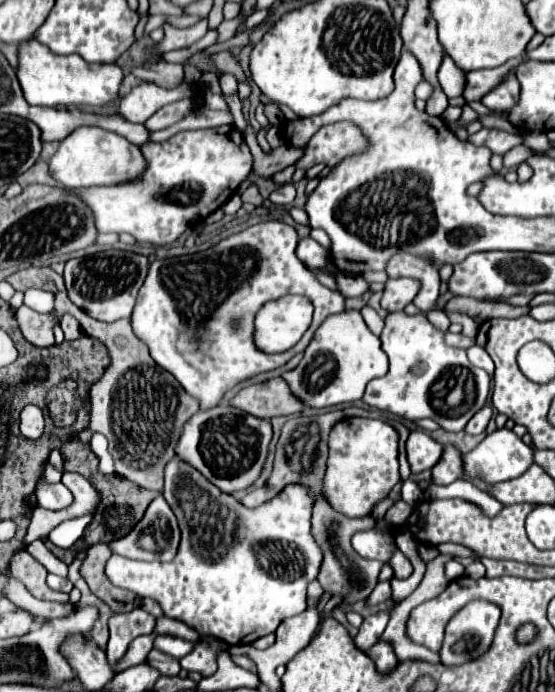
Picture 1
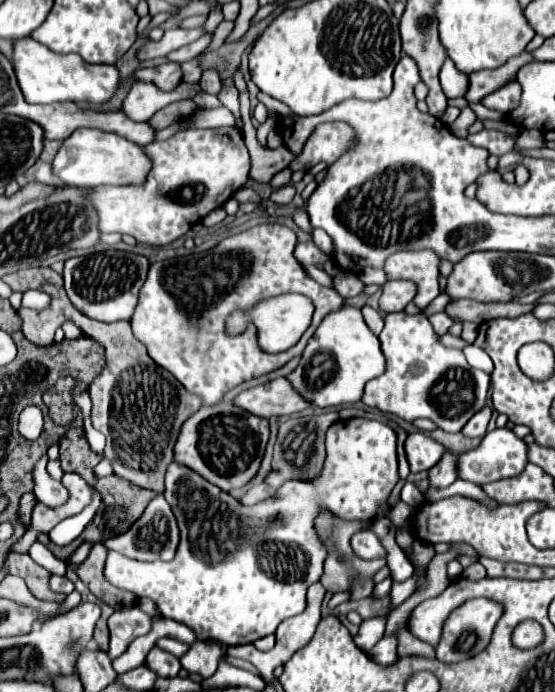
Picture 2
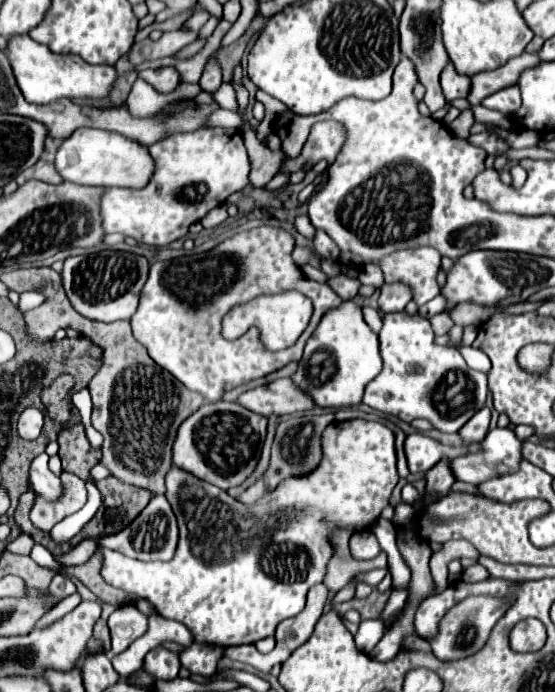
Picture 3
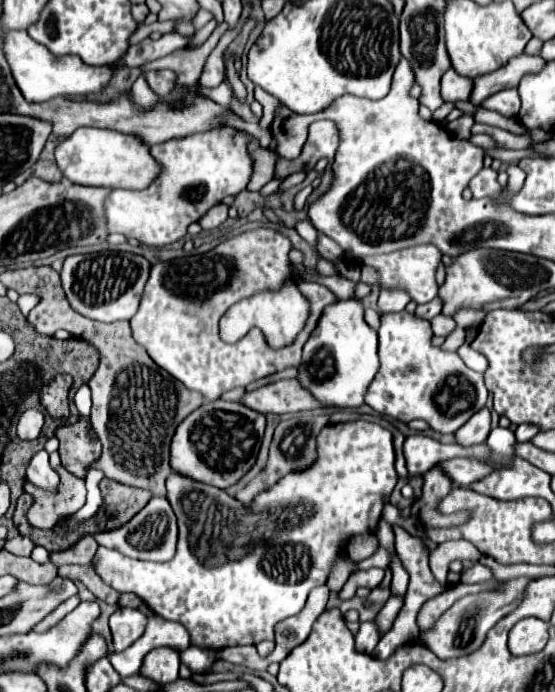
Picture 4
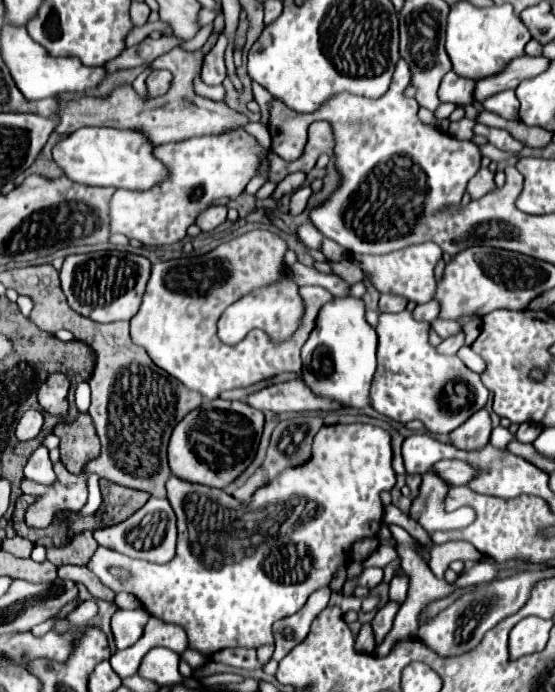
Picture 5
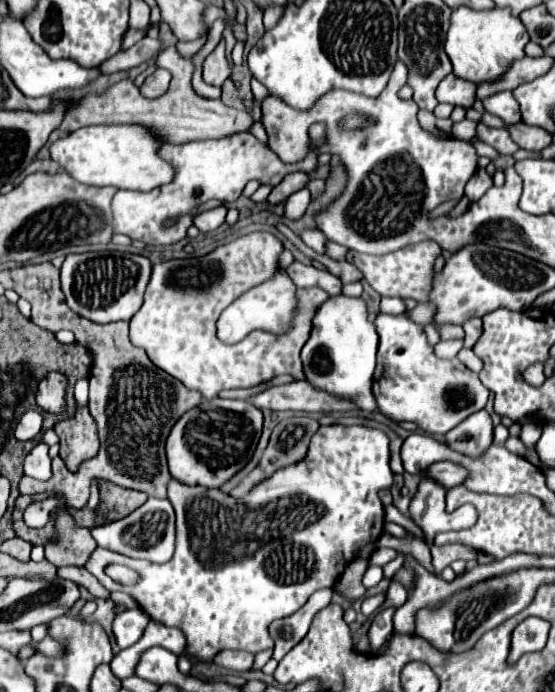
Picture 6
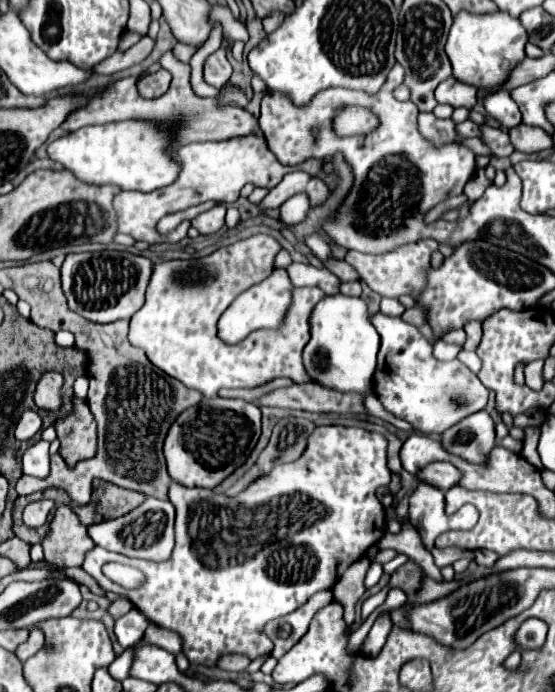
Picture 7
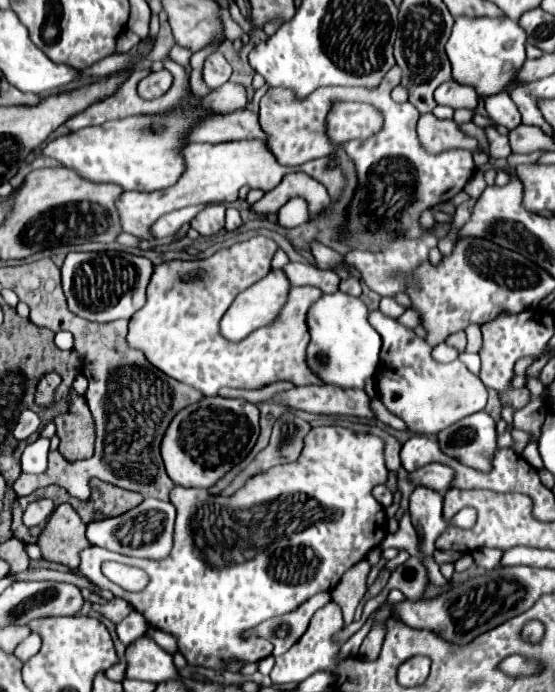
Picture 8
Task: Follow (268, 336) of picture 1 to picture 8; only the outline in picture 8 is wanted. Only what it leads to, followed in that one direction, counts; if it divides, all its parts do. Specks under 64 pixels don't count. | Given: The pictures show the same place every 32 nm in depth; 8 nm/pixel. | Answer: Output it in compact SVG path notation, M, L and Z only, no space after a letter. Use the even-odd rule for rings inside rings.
M272 270L266 278L262 278L260 282L252 284L248 290L236 296L236 300L220 320L220 334L226 340L240 342L256 328L272 324L276 316L280 316L280 308L284 308L284 304L288 302L288 292L290 292L290 280L286 278L286 274L282 270Z

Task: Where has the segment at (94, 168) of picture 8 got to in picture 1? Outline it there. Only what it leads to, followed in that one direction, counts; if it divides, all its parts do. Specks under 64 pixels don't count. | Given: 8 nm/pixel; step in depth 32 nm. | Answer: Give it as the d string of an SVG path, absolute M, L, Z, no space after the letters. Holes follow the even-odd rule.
M82 126L76 128L70 136L60 142L60 148L50 158L48 168L50 176L66 190L80 188L80 186L104 186L104 184L118 184L130 180L132 176L138 178L144 172L146 160L138 146L124 140L124 136L98 128L98 126Z

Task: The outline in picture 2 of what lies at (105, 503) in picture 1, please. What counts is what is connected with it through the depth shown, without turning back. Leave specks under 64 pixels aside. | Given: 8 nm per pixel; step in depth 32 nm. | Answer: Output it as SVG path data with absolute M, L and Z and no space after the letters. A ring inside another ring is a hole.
M106 476L106 478L100 478L100 480L96 480L96 490L100 492L100 496L102 496L102 504L100 504L100 508L98 508L98 512L96 512L96 516L94 516L94 520L84 528L84 532L80 534L80 538L78 540L74 540L74 544L70 544L70 546L56 546L54 542L50 542L50 538L46 536L46 534L42 534L42 536L38 536L38 540L44 544L44 546L48 546L48 550L56 556L56 558L60 558L60 560L70 560L70 556L76 552L76 548L80 546L80 544L84 544L84 542L104 542L104 540L108 540L108 538L112 538L112 536L120 536L120 534L124 534L140 516L142 516L142 512L144 512L144 508L148 506L148 502L156 496L152 490L144 490L144 488L140 488L140 486L136 486L136 484L132 484L132 482L128 482L128 480L120 480L118 476Z

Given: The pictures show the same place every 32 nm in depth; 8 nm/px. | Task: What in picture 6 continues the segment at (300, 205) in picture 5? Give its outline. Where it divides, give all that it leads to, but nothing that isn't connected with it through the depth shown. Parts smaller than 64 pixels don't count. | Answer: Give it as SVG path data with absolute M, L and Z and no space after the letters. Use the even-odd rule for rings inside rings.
M302 188L302 190L294 192L294 194L288 198L284 214L286 214L288 218L300 218L300 216L306 212L308 202L310 202L310 190L308 190L308 188Z

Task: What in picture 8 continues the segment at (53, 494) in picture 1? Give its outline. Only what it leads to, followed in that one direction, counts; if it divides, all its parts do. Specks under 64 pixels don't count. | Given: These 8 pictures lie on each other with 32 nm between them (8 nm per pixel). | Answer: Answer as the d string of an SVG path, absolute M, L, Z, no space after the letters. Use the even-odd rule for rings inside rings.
M38 438L36 442L28 444L22 454L22 472L26 474L44 474L48 468L48 446L50 440Z

